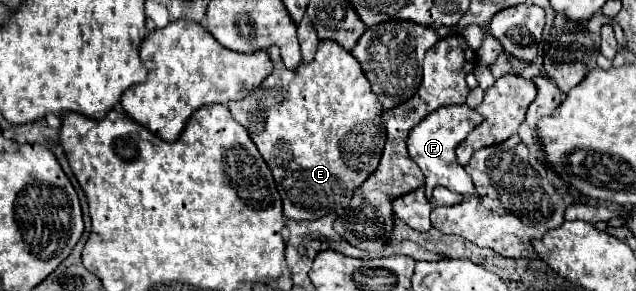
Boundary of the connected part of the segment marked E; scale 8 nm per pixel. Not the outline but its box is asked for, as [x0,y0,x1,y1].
[228,42,386,220]

